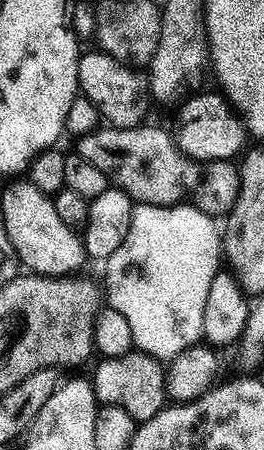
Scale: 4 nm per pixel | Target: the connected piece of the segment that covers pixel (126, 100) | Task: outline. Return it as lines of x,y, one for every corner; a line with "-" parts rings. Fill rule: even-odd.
97,50
78,56
78,90
92,105
96,105
99,116
112,127
141,127
146,110
152,104
147,80
141,70
113,59
111,55

